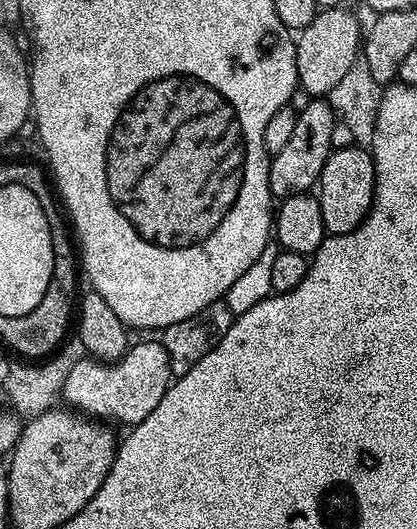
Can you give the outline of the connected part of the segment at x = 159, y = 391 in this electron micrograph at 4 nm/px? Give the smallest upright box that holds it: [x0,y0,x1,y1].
[60,338,174,426]

